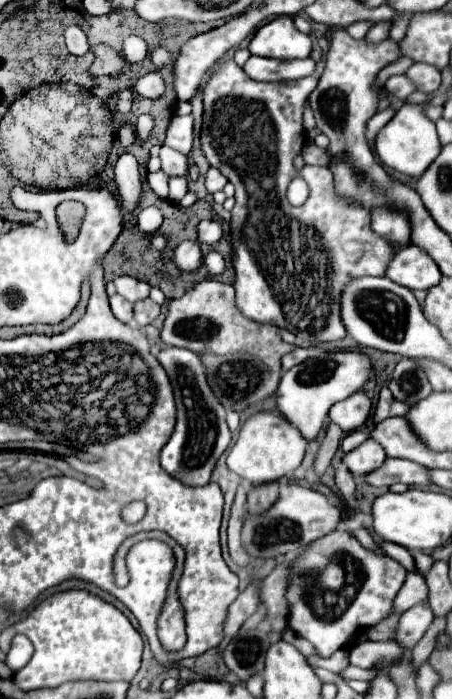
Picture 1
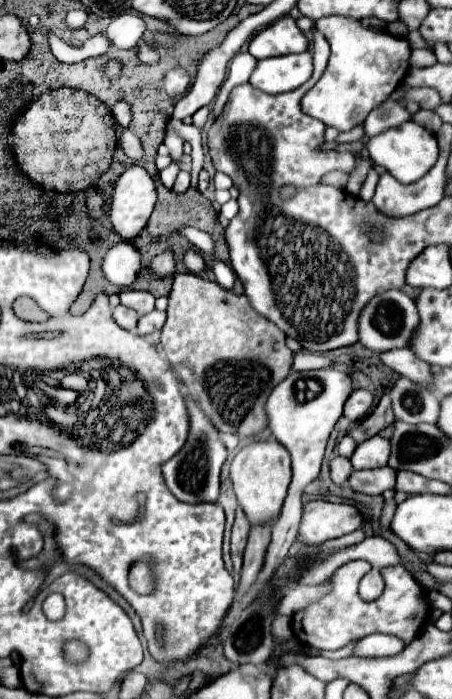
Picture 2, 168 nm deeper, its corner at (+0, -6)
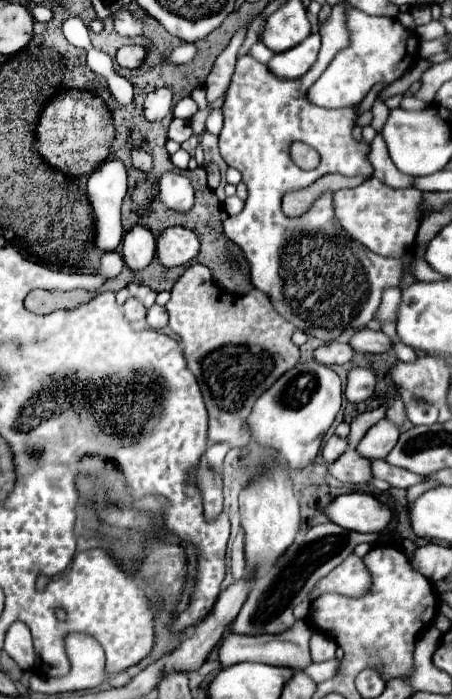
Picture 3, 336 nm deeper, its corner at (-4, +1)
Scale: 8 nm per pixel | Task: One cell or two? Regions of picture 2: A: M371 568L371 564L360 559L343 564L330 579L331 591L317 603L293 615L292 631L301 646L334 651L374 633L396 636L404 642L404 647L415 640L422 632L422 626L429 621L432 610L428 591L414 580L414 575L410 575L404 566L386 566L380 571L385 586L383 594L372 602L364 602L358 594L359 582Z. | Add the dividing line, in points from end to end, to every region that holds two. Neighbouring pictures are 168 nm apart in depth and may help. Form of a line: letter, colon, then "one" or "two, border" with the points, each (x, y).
A: one

